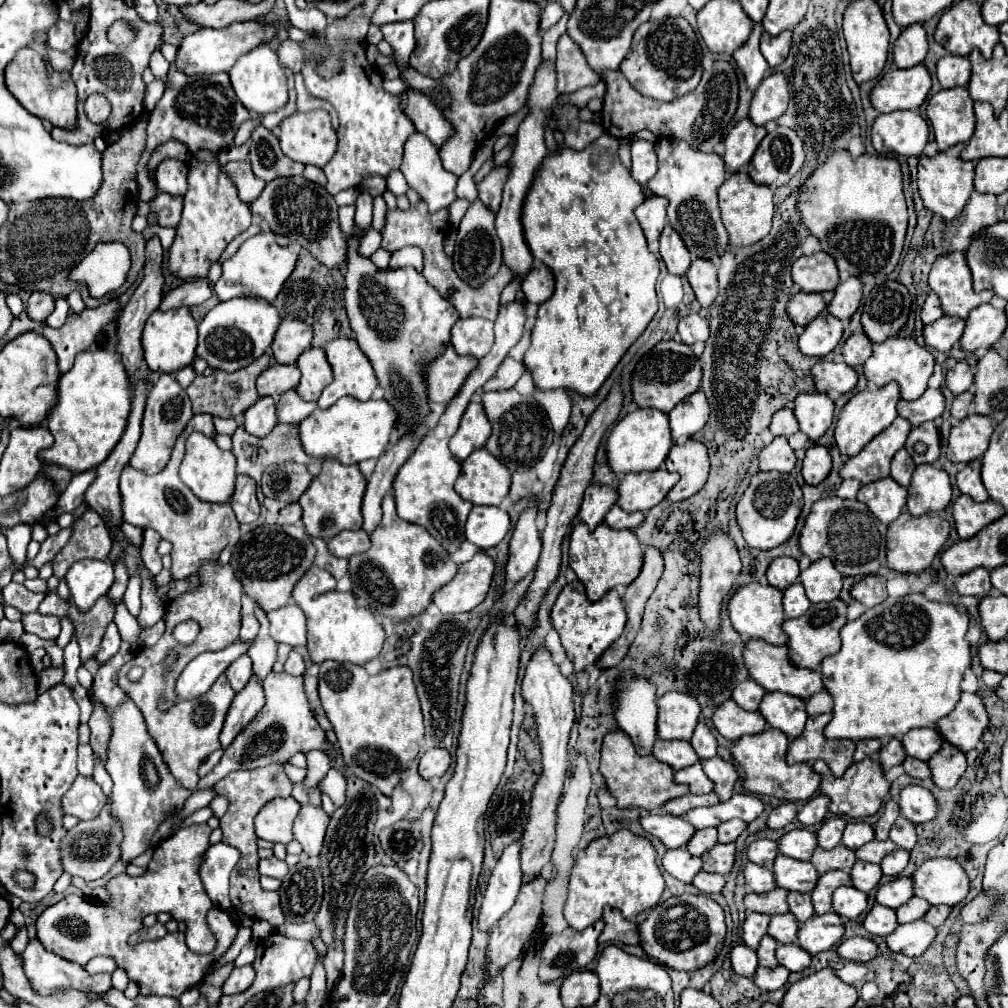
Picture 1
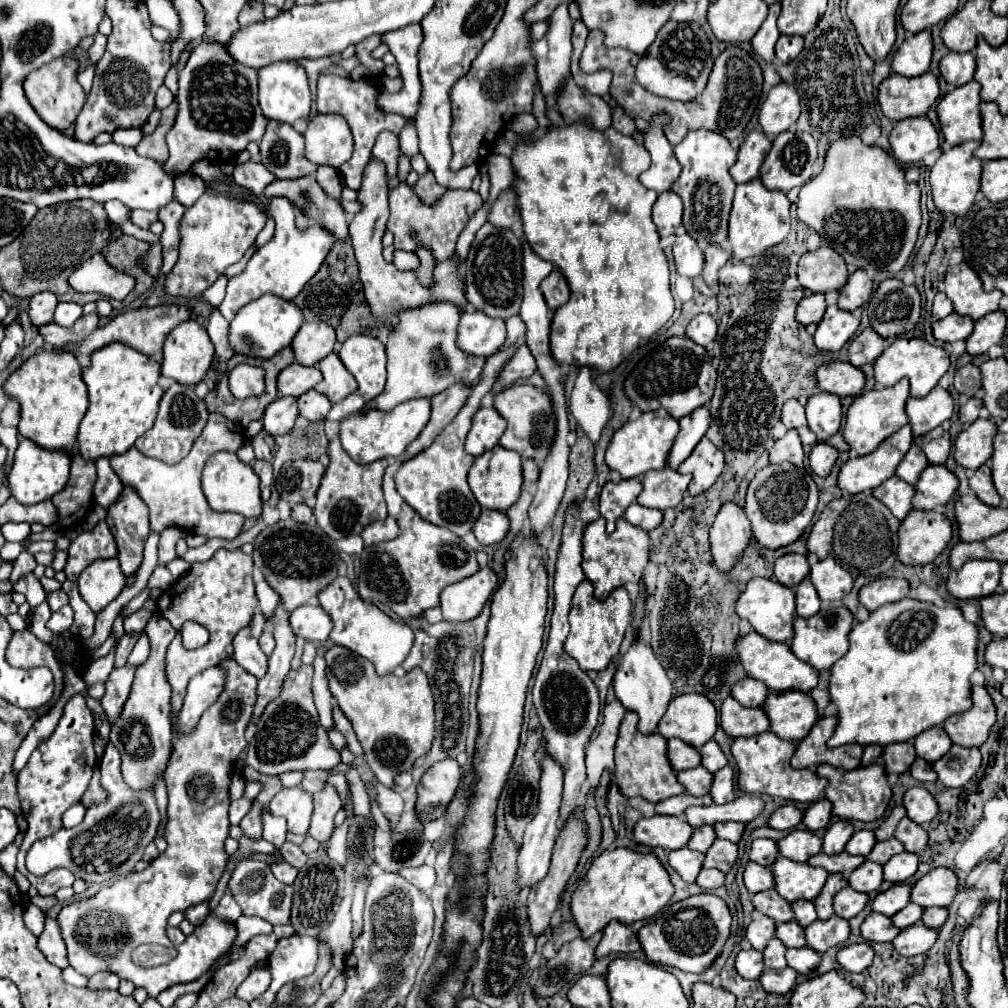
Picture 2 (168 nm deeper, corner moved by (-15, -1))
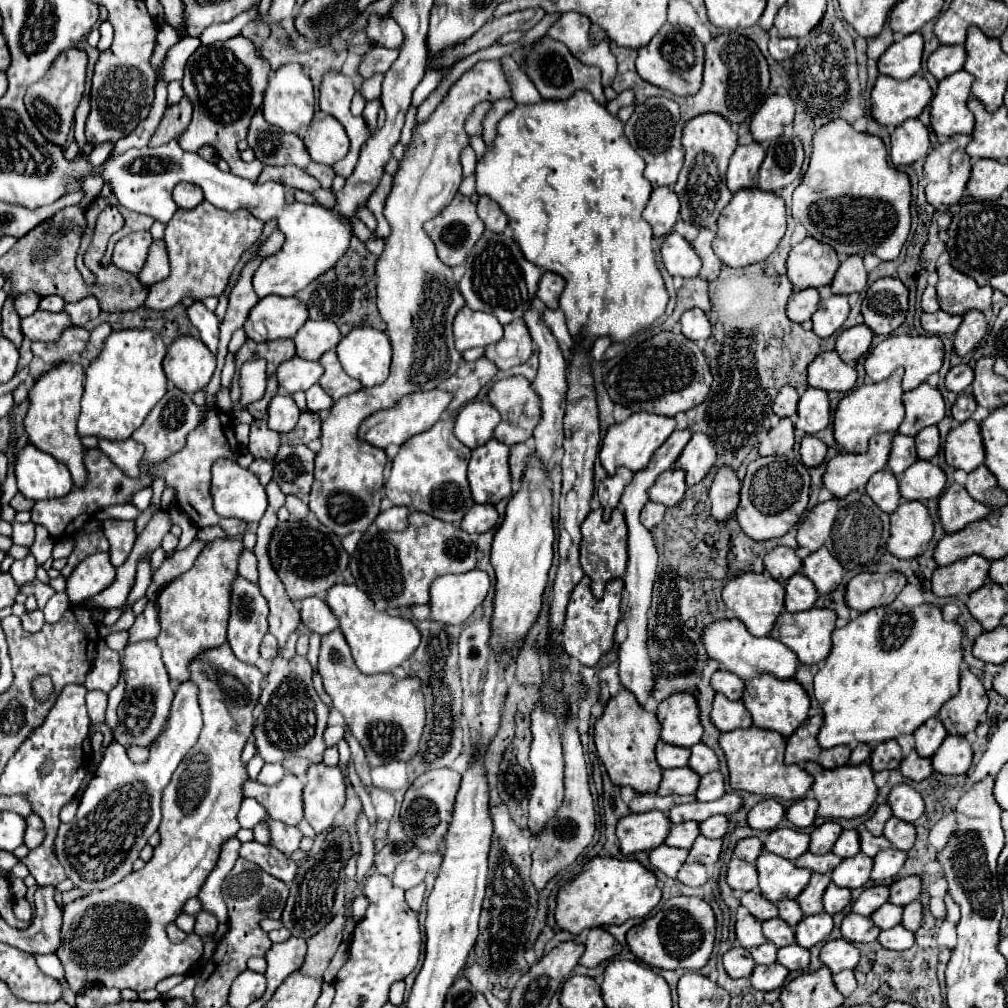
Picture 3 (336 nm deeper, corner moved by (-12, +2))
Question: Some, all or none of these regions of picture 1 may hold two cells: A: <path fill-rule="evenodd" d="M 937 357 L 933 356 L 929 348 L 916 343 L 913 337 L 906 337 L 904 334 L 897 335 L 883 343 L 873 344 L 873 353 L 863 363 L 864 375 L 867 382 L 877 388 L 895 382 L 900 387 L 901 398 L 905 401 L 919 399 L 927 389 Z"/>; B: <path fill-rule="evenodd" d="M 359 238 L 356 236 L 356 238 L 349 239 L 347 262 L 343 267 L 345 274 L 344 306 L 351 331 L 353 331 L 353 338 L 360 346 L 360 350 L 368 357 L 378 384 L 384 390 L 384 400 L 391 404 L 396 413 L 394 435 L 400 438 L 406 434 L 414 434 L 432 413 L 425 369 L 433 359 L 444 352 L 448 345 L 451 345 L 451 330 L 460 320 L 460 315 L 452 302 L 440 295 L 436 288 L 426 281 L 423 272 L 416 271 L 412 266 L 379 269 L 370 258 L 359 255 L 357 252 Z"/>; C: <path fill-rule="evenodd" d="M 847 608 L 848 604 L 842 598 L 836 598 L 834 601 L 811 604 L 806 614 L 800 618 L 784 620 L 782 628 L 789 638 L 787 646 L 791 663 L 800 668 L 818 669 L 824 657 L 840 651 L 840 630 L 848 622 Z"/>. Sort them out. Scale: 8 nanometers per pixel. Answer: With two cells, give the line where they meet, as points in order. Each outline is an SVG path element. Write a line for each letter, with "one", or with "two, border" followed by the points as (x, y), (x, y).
A: one
B: one
C: one

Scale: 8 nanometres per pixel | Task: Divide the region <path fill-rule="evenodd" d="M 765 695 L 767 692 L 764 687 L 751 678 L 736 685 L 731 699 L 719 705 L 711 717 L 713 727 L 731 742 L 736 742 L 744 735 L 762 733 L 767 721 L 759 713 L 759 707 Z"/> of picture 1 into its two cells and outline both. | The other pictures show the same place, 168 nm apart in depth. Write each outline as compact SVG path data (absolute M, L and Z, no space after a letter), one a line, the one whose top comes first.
M753 679L745 680L736 685L732 691L733 701L748 712L759 711L760 703L767 695L766 690Z
M733 699L719 705L711 718L713 727L731 742L736 742L744 735L762 733L767 726L766 719L759 711L748 712Z

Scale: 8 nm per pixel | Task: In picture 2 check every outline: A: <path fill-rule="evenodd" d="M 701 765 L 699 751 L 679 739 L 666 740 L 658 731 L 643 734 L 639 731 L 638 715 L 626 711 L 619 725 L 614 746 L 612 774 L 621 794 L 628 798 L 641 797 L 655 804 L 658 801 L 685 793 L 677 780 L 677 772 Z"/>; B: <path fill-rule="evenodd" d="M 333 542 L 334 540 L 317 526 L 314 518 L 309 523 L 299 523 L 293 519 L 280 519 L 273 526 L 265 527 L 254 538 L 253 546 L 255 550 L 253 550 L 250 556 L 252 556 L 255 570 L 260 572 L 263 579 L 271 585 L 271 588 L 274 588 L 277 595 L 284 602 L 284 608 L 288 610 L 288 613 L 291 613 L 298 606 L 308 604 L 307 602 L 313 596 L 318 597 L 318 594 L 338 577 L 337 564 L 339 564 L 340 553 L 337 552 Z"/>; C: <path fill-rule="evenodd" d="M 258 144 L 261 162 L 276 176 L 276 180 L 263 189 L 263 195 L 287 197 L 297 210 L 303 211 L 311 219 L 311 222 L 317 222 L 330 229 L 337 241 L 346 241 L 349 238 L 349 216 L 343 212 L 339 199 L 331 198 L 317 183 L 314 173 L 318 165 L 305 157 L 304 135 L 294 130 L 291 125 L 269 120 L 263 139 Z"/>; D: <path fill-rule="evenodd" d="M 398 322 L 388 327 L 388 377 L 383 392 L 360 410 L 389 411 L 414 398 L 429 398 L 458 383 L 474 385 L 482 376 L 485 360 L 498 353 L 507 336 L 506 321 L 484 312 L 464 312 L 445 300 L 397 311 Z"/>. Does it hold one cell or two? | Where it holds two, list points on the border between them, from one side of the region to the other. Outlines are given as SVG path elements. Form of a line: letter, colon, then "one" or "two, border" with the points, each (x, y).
A: two, border (668, 740), (666, 742), (666, 757), (670, 767), (676, 773)
B: one
C: two, border (313, 175), (302, 175), (292, 179), (276, 179)
D: two, border (462, 310), (456, 327), (456, 345), (468, 353), (481, 355), (485, 359)

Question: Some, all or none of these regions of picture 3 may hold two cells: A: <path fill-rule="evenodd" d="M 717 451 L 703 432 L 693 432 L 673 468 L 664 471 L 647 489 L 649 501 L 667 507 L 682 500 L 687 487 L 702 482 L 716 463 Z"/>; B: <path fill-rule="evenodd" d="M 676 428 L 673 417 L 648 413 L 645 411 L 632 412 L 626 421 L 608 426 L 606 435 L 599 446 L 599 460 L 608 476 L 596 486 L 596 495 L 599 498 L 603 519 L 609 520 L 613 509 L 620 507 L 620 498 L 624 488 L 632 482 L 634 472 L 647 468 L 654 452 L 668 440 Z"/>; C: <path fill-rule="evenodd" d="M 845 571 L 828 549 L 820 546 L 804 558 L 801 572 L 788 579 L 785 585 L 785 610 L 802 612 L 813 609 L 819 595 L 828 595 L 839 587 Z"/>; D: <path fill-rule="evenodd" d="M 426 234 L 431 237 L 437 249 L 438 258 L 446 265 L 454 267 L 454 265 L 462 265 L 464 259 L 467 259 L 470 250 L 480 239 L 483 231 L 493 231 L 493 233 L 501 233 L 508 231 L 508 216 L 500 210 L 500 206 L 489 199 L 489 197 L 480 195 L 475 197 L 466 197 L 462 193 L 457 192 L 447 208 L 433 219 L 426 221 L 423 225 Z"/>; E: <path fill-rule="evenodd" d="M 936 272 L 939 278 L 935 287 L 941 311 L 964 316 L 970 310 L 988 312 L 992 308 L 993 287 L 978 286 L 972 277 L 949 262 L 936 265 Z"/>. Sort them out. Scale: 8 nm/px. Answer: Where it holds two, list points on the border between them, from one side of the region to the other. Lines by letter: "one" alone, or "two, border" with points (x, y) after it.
A: two, border (673, 468), (681, 468), (684, 471), (684, 483), (687, 486)
B: two, border (633, 472), (627, 467), (620, 466), (608, 476)
C: two, border (800, 572), (813, 584), (819, 594)
D: two, border (476, 196), (476, 212), (485, 229)
E: one

